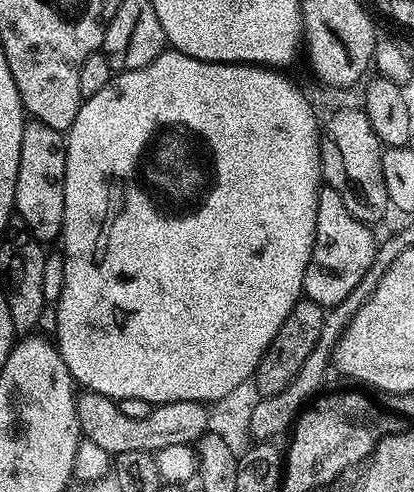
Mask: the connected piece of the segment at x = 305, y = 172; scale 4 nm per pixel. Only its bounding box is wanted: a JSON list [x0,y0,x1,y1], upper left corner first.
[53,50,321,406]

